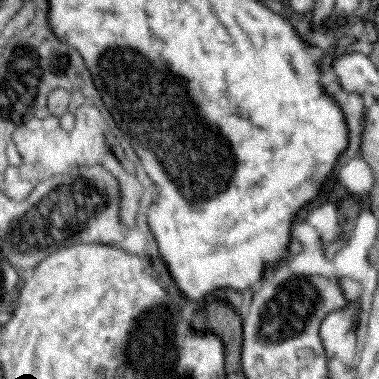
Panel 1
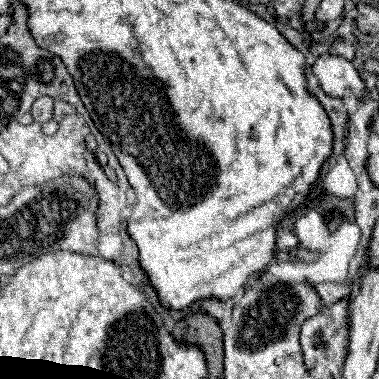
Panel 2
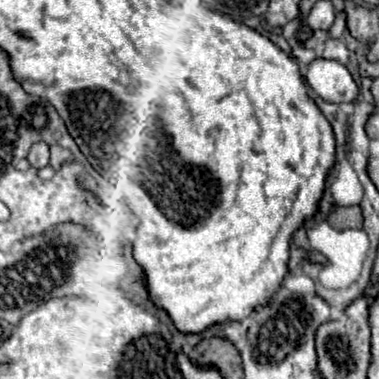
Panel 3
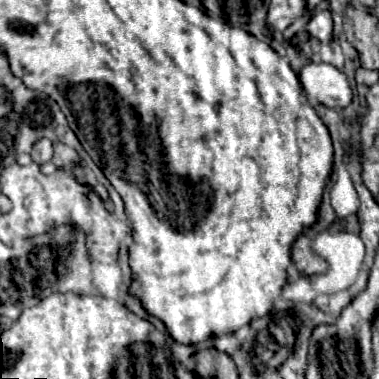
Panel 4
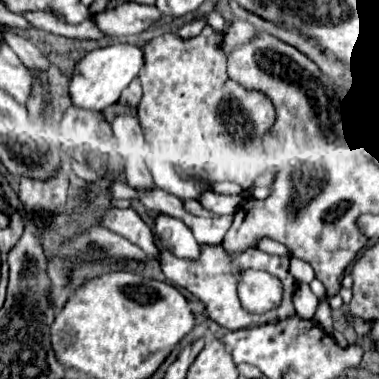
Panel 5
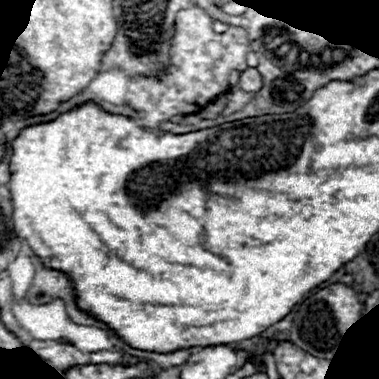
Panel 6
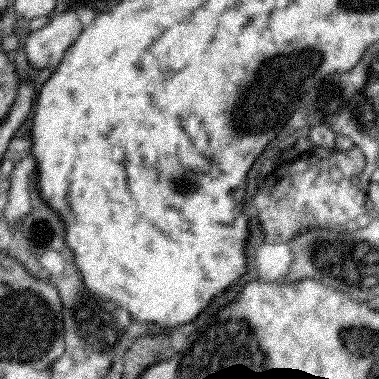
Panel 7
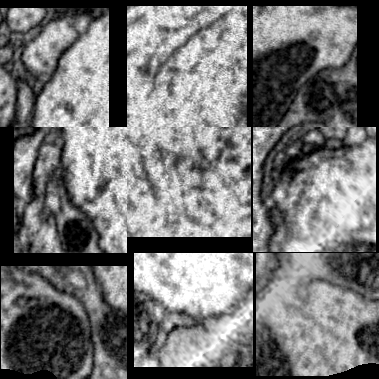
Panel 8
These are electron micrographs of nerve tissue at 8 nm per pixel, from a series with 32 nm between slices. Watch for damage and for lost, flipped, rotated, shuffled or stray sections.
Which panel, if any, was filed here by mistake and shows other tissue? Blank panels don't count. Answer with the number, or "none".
5

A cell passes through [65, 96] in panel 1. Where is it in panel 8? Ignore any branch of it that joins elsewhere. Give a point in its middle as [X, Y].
[333, 127]

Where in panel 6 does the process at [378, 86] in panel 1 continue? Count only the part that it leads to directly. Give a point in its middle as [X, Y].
[206, 368]

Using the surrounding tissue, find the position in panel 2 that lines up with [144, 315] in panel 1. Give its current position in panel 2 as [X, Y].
[127, 320]

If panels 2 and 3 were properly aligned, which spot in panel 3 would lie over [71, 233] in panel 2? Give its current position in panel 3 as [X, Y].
[80, 275]

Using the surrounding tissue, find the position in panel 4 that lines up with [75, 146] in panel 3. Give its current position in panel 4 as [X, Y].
[77, 140]

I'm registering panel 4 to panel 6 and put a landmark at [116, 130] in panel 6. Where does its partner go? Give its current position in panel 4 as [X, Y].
[140, 258]

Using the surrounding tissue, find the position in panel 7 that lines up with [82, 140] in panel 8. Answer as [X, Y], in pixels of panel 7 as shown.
[52, 138]

